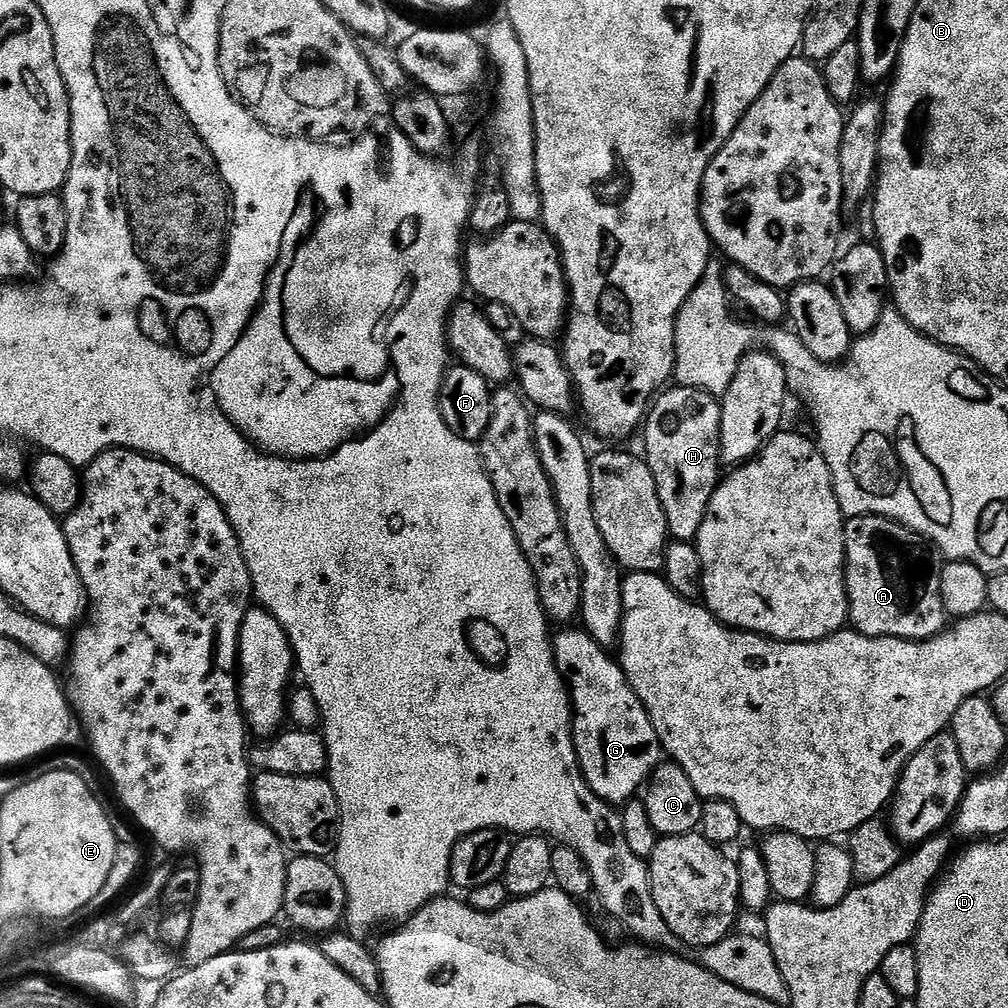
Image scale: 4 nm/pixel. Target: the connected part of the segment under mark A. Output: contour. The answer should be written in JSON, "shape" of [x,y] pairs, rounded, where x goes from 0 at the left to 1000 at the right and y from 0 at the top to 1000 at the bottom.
{"shape":[[[877,512],[844,513],[837,521],[837,563],[844,622],[856,631],[886,631],[892,635],[921,635],[937,626],[942,612],[935,597],[934,561],[929,560],[924,547],[917,533]]]}

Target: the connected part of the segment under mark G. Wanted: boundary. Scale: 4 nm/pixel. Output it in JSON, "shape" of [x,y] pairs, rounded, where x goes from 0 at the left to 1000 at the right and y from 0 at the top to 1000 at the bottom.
{"shape":[[[563,621],[556,628],[551,628],[548,637],[548,647],[552,650],[552,660],[556,666],[556,671],[560,674],[560,678],[563,684],[563,688],[567,696],[567,735],[571,741],[571,751],[575,757],[575,763],[578,770],[582,774],[582,778],[595,792],[608,800],[617,800],[628,793],[636,782],[642,777],[647,766],[657,757],[657,743],[655,741],[655,733],[649,724],[649,720],[645,716],[645,708],[637,700],[637,696],[633,692],[633,688],[625,681],[625,677],[621,673],[618,663],[615,662],[615,656],[604,644],[598,643],[585,628],[579,626],[575,621]]]}

